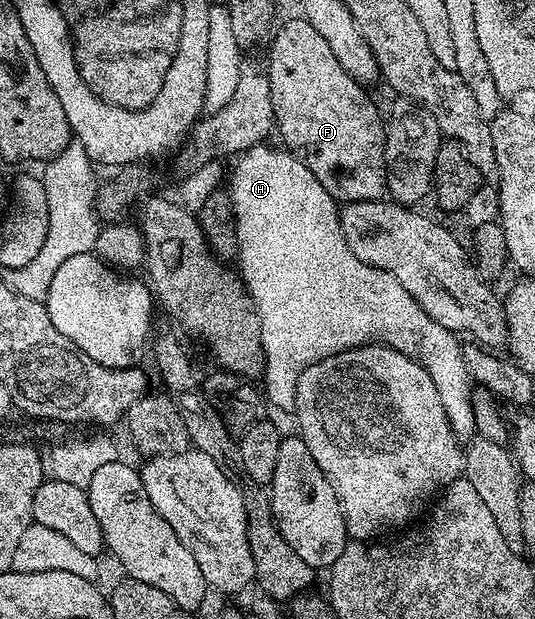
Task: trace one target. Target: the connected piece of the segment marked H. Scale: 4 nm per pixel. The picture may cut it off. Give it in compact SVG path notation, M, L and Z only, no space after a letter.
M261 144L245 150L235 159L230 185L240 245L238 273L252 295L262 328L262 390L267 401L271 405L273 402L280 410L287 406L289 409L290 404L296 401L298 376L302 376L310 364L318 364L330 356L373 342L392 346L426 368L430 380L434 380L434 388L438 388L442 408L446 408L450 428L457 438L471 440L477 437L472 407L474 383L468 374L468 365L464 363L461 339L426 316L418 300L414 300L390 272L371 267L350 252L340 227L336 199L322 188L322 184L318 184L318 176L314 176L300 158L287 149L279 149L275 150L272 144Z

